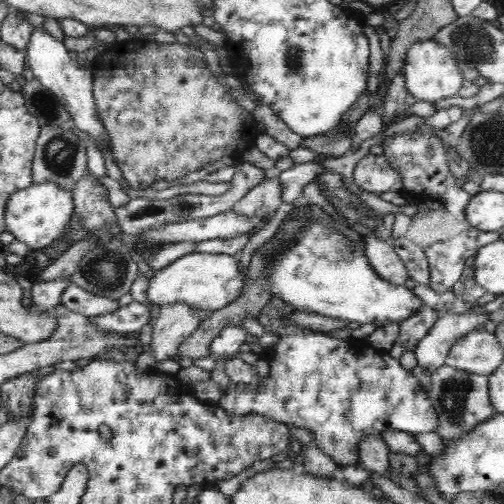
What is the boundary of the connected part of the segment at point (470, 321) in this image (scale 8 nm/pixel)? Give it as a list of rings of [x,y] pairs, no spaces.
[[[469,309],[462,314],[450,312],[440,316],[432,330],[413,350],[417,365],[431,373],[444,366],[452,345],[464,335],[483,329],[484,324],[489,321],[489,314]]]

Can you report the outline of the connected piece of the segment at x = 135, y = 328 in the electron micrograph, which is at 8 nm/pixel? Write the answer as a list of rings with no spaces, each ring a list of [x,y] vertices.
[[[132,301],[127,306],[120,307],[112,314],[90,317],[90,323],[100,331],[108,333],[138,333],[143,326],[150,323],[150,305]]]

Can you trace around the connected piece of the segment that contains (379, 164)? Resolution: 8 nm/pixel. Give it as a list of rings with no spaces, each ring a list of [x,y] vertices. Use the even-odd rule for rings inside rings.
[[[384,155],[364,156],[353,170],[354,183],[364,192],[385,193],[402,189],[402,178],[390,168]]]

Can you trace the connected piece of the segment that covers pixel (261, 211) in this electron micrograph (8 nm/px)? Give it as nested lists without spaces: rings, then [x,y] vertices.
[[[280,178],[264,180],[252,188],[238,202],[233,204],[231,210],[236,214],[244,214],[248,217],[266,218],[273,215],[282,203],[282,186]]]

